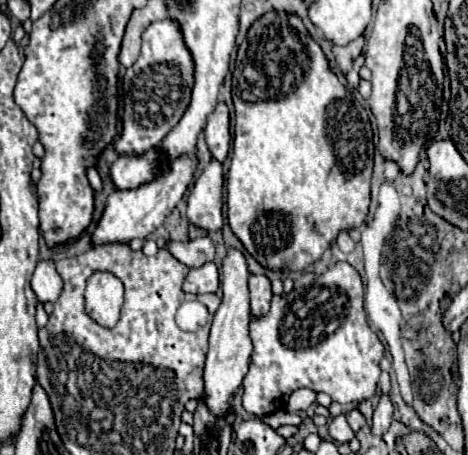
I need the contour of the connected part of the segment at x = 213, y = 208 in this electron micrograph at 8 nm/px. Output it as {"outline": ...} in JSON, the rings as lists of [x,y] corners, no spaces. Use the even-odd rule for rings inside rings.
{"outline":[[[213,158],[197,178],[189,200],[187,200],[187,218],[207,230],[221,230],[224,225],[221,216],[221,206],[223,206],[223,189],[225,178],[221,164]]]}

